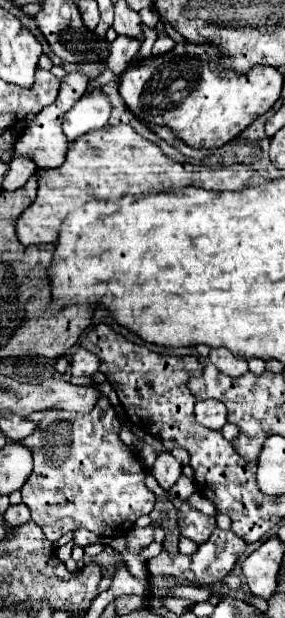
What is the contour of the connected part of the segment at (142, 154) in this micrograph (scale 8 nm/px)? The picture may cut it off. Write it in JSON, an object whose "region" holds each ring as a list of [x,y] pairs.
{"region":[[[118,125],[98,129],[96,133],[88,133],[88,137],[80,137],[80,141],[74,141],[70,145],[68,157],[62,167],[40,169],[38,173],[38,195],[34,203],[16,221],[18,239],[24,245],[56,243],[60,223],[66,219],[66,215],[74,207],[84,205],[90,199],[120,201],[120,197],[148,197],[188,185],[212,191],[240,191],[250,185],[254,167],[242,163],[212,169],[204,165],[178,163],[168,157],[156,143],[140,137],[130,125]]]}

